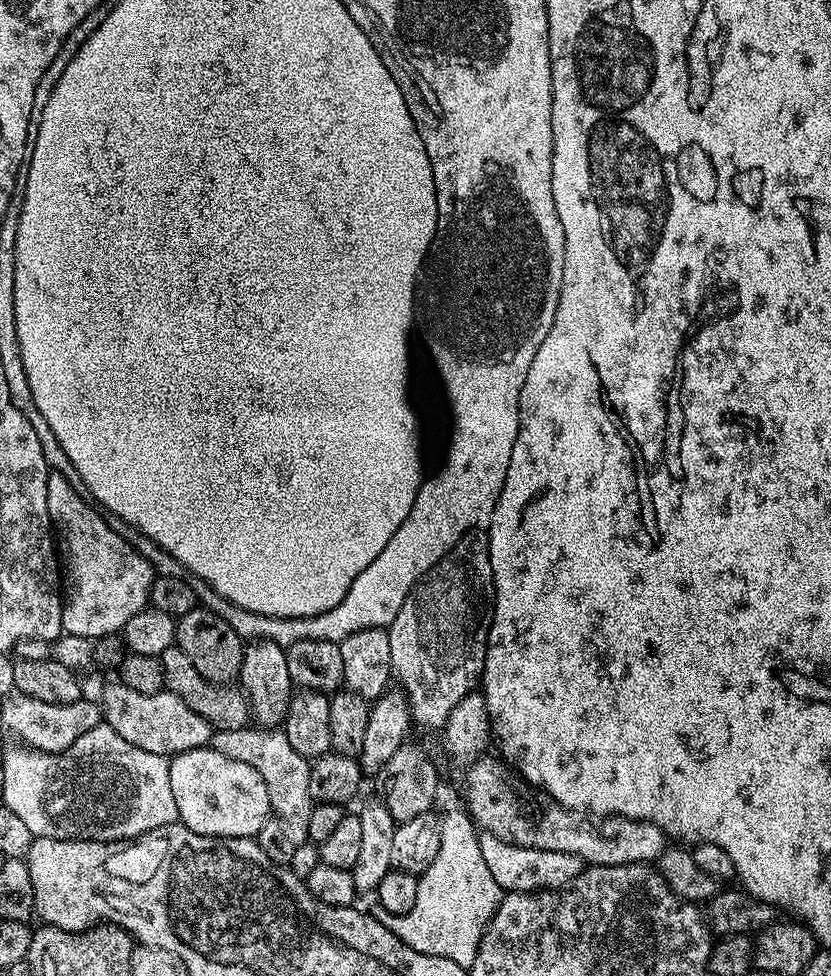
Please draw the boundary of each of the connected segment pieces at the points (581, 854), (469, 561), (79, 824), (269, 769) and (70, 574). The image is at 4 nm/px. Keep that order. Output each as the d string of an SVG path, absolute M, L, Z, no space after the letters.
M485 754L479 760L471 761L467 765L468 773L464 776L464 800L466 811L472 823L480 832L489 832L494 838L502 838L502 842L517 844L523 848L534 850L558 850L558 854L574 854L585 865L622 866L623 864L648 864L659 859L665 848L669 847L669 837L664 835L658 826L645 820L631 820L625 816L603 817L604 828L599 828L597 821L587 812L579 812L567 808L553 800L550 796L541 795L540 804L532 797L533 789L527 779L515 776L517 773L503 759L490 758Z
M484 530L465 532L464 536L445 554L429 572L412 588L412 592L402 602L402 610L394 618L394 622L388 625L386 631L390 638L390 662L392 663L392 675L395 683L402 689L404 697L408 700L408 709L412 712L413 721L424 728L443 729L445 722L450 718L450 712L462 702L477 687L478 681L484 675L484 659L488 649L488 631L492 625L492 601L496 598L496 591L492 585L492 567L490 566L490 550L488 549L488 534Z
M101 726L94 730L86 730L86 734L82 738L78 738L78 742L68 748L67 752L38 752L35 750L24 750L28 752L8 752L4 756L4 796L2 796L2 802L8 808L14 810L14 814L18 814L18 818L22 818L22 822L26 822L30 826L30 830L36 836L45 836L46 838L58 838L59 840L107 840L109 842L123 842L125 840L134 840L137 836L146 834L150 830L158 830L164 824L175 824L178 820L178 806L172 805L172 791L170 790L170 770L165 764L163 759L157 758L154 754L149 752L140 752L138 746L130 746L125 744L122 738L118 738L114 734L114 730L107 726Z
M249 726L238 730L213 731L210 746L218 754L226 754L226 758L234 758L234 762L246 762L246 766L254 766L254 770L258 770L262 774L262 778L268 787L272 816L282 822L286 834L290 837L290 842L295 844L309 843L310 814L314 807L314 801L310 794L310 774L312 770L309 761L304 760L302 754L298 754L298 750L294 750L294 746L290 746L283 730Z
M60 470L49 471L46 482L46 506L50 510L58 563L62 569L62 629L69 636L114 636L124 629L130 618L149 607L154 573L150 562L136 549L135 543L127 540L122 533L115 532L103 520L105 517L101 509L89 503L85 493L64 475Z

